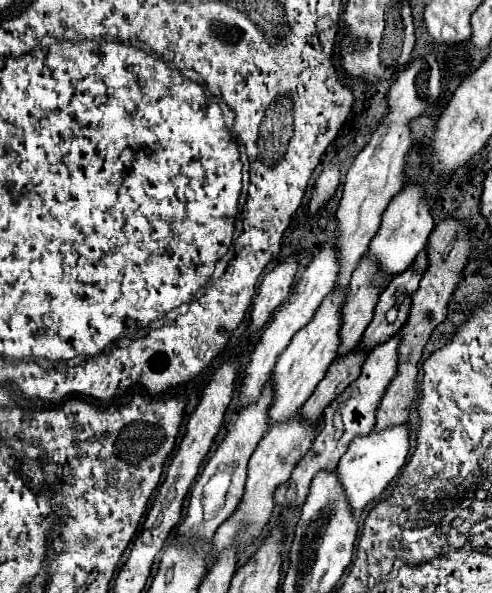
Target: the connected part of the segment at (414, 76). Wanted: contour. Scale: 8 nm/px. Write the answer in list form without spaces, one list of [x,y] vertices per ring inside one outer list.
[[[420,56],[412,60],[402,72],[398,72],[394,84],[390,86],[388,92],[390,110],[386,118],[378,124],[378,128],[372,132],[372,138],[368,140],[364,150],[356,156],[344,180],[344,192],[336,212],[340,222],[336,234],[336,242],[340,248],[338,286],[350,282],[354,268],[358,266],[360,258],[366,254],[370,240],[378,232],[378,224],[382,222],[386,206],[390,204],[392,196],[396,196],[406,184],[404,168],[408,166],[408,154],[414,146],[410,122],[426,114],[438,102],[440,94],[442,94],[442,76],[436,56]]]

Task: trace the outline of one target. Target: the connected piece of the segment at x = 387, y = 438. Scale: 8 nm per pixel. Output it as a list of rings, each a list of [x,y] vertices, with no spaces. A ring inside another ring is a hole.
[[[396,424],[396,428],[386,428],[382,432],[370,432],[366,436],[356,436],[350,444],[350,450],[342,456],[338,464],[340,482],[346,490],[348,502],[352,510],[364,508],[368,502],[376,500],[390,480],[400,472],[400,468],[406,464],[406,456],[410,450],[410,428],[408,424]]]

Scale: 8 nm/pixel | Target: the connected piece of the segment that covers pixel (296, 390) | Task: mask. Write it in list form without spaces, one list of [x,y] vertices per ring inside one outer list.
[[[342,288],[338,296],[334,296],[332,290],[330,296],[326,296],[326,300],[322,300],[322,304],[318,306],[314,320],[310,320],[308,324],[312,332],[298,332],[298,336],[294,336],[294,340],[290,342],[290,348],[286,348],[286,352],[282,352],[282,356],[278,358],[278,364],[272,372],[274,380],[274,404],[270,408],[272,422],[296,416],[302,404],[310,398],[310,392],[314,392],[314,388],[318,386],[318,380],[326,376],[326,368],[336,360],[338,344],[342,344],[338,338],[338,304],[342,304],[342,296],[346,296],[346,288]]]

